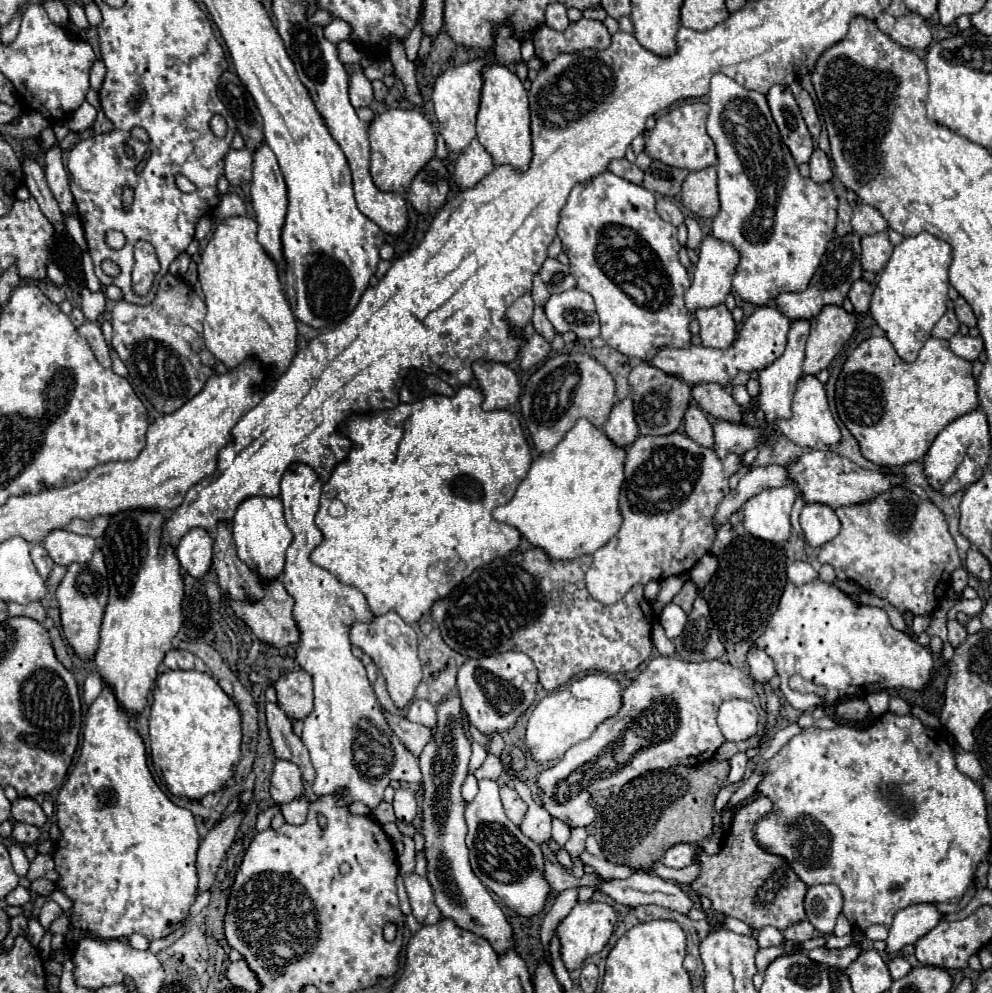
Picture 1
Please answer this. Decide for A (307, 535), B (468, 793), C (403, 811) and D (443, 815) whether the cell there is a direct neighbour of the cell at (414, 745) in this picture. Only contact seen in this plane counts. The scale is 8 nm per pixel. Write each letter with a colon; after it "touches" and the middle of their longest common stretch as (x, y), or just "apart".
A: touches (396, 735)
B: apart
C: apart
D: touches (428, 743)

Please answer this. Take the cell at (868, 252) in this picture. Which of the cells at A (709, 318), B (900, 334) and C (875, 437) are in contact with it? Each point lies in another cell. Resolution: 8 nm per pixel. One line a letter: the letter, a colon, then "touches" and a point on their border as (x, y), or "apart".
A: apart
B: touches (887, 260)
C: apart

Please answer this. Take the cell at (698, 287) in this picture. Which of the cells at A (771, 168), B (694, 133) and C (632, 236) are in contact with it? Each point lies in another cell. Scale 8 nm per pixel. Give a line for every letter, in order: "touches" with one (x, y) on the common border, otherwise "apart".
A: touches (735, 249)
B: apart
C: touches (685, 292)

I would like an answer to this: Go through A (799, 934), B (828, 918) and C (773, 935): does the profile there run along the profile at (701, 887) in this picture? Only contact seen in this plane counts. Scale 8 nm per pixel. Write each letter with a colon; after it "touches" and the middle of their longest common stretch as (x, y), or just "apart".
A: touches (793, 923)
B: touches (803, 902)
C: touches (772, 926)

